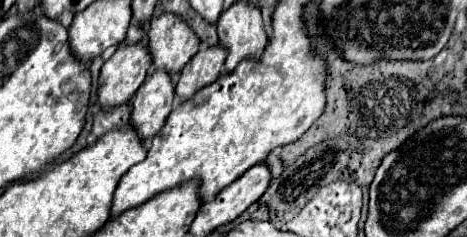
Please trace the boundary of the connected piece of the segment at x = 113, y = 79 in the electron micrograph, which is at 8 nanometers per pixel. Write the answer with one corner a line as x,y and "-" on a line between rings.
143,44
119,46
99,74
97,100
101,108
111,110
129,102
145,82
149,66
151,56

